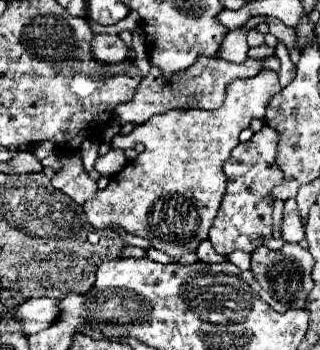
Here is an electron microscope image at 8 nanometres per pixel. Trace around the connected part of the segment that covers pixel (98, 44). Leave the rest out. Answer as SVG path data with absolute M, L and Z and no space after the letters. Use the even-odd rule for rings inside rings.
M95 35L91 39L91 51L93 59L99 59L101 63L119 63L129 57L129 49L119 35Z

